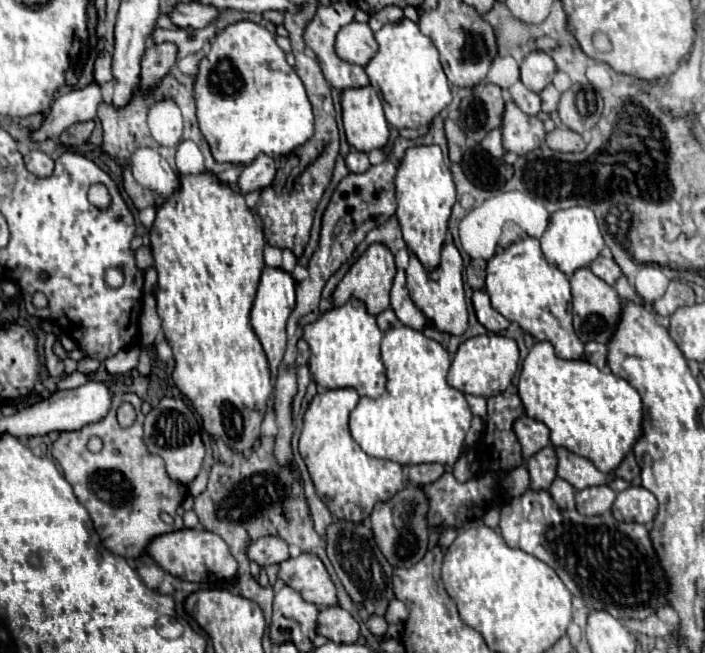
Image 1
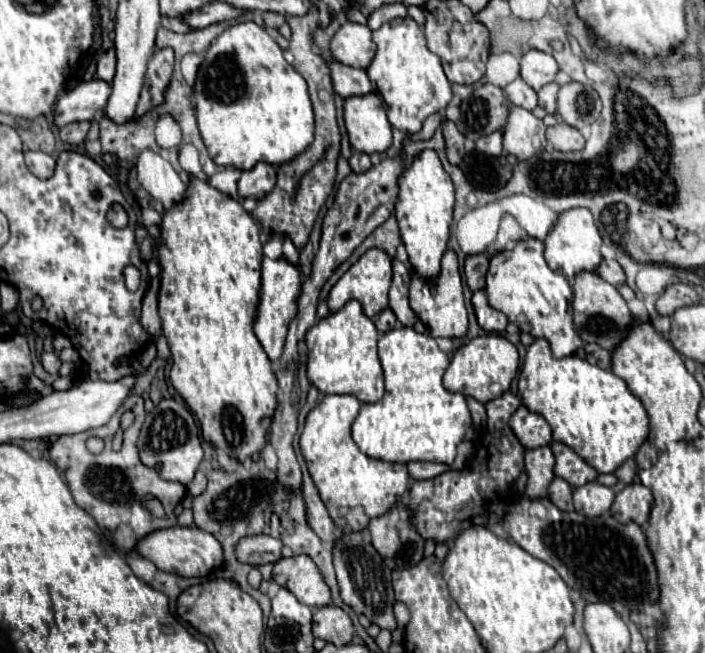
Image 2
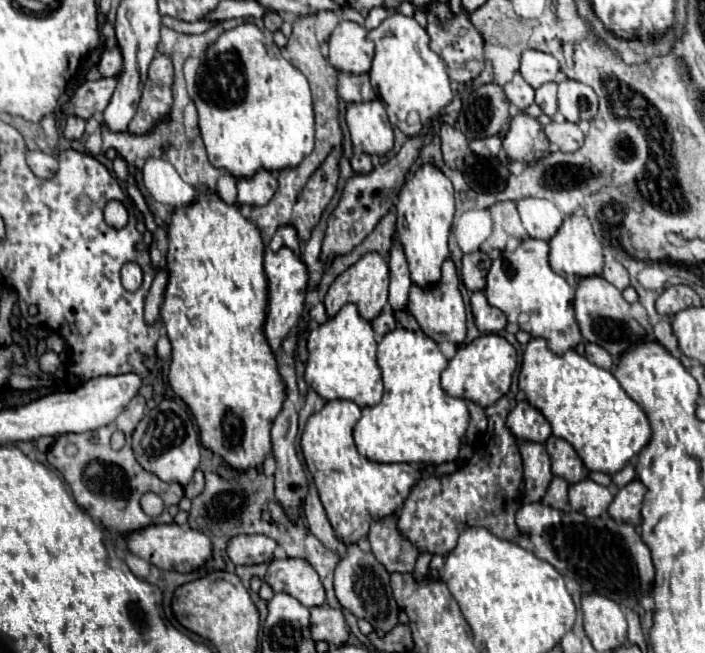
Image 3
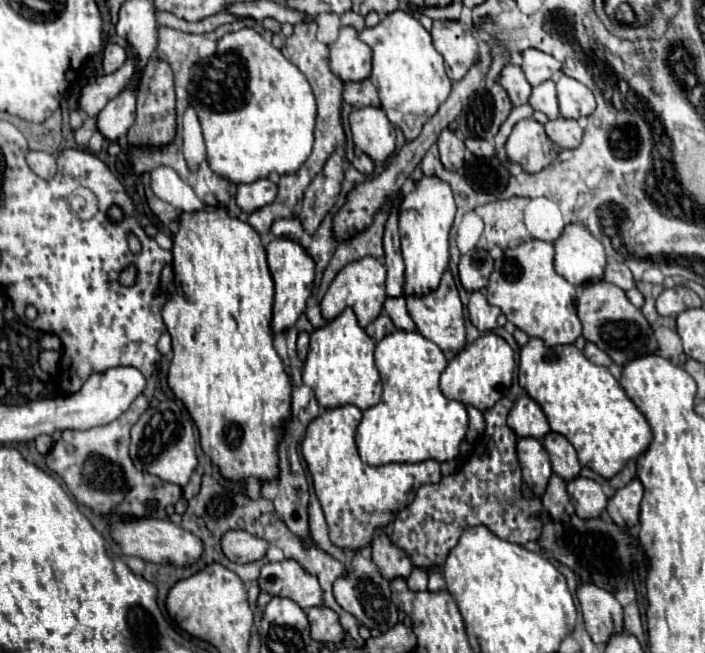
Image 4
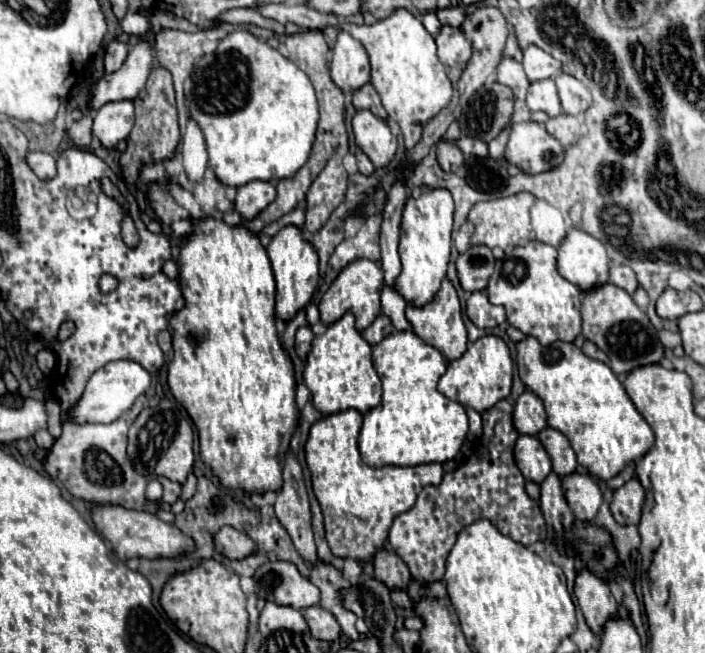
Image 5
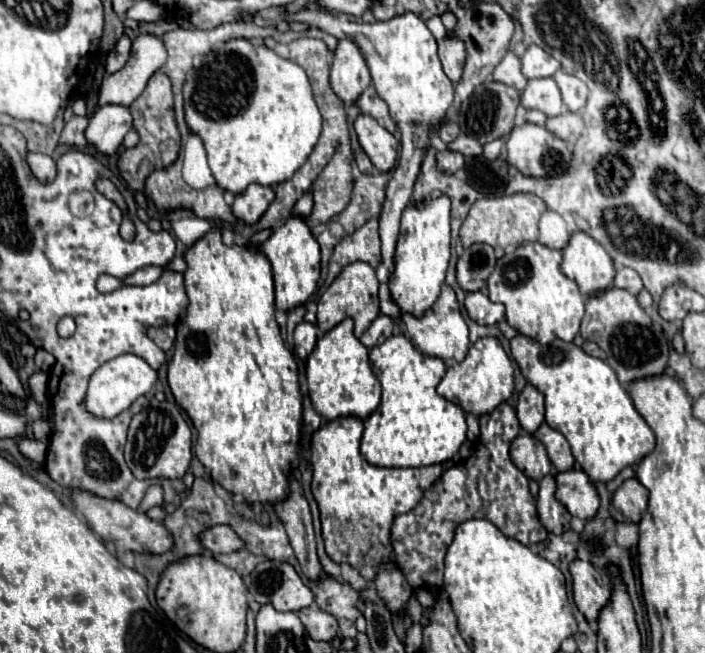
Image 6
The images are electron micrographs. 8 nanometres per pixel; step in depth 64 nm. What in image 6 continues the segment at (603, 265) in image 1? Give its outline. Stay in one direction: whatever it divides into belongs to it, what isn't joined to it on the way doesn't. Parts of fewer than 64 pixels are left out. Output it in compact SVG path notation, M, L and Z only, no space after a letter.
M618 268L616 276L614 276L614 286L616 288L624 288L628 292L632 292L634 296L642 290L642 280L636 274L636 270L632 268Z

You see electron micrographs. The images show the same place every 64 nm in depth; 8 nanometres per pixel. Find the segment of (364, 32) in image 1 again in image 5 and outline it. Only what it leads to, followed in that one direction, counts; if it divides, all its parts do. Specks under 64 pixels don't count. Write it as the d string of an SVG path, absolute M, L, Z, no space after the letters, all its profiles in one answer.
M340 30L336 46L332 48L330 76L344 94L352 94L370 82L370 60L366 48L346 30Z

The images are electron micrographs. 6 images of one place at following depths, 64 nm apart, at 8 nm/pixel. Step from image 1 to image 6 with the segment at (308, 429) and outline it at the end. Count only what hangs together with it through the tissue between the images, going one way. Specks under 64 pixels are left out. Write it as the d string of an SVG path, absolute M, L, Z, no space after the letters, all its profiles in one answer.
M342 416L322 424L312 434L312 494L320 508L322 518L322 536L326 542L326 552L334 562L348 562L360 570L366 580L376 578L376 570L382 562L392 560L392 544L390 544L390 526L398 514L410 512L422 498L424 490L430 488L440 476L442 466L422 466L422 468L378 468L368 464L360 454L360 438L362 438L362 420L356 416Z

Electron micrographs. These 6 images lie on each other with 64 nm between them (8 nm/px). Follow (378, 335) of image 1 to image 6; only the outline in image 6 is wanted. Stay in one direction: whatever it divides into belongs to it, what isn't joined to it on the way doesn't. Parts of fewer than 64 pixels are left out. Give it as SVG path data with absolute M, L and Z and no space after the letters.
M344 318L332 330L318 338L316 348L306 360L306 380L314 410L324 420L340 416L368 418L380 404L380 382L372 372L368 360L368 348L354 336L354 320Z

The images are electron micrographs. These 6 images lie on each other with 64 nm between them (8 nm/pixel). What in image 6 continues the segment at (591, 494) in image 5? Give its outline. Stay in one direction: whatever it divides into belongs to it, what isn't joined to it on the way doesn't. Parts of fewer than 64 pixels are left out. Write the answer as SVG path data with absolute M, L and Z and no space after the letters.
M582 470L556 472L556 498L568 508L568 512L580 520L592 520L600 508L600 498Z

